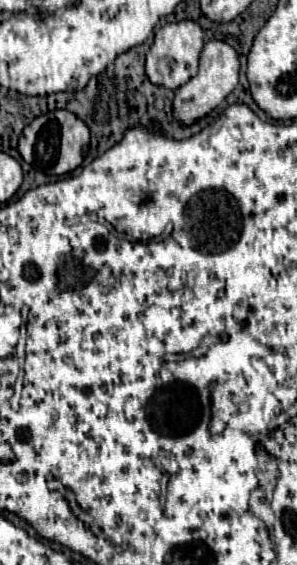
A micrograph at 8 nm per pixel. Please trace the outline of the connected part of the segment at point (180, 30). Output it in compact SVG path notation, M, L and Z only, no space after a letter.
M181 20L181 22L171 22L165 24L157 34L155 42L151 44L151 50L147 52L147 64L145 72L153 84L163 84L165 88L179 88L185 84L189 78L197 74L199 66L199 54L203 50L203 30L195 20Z

